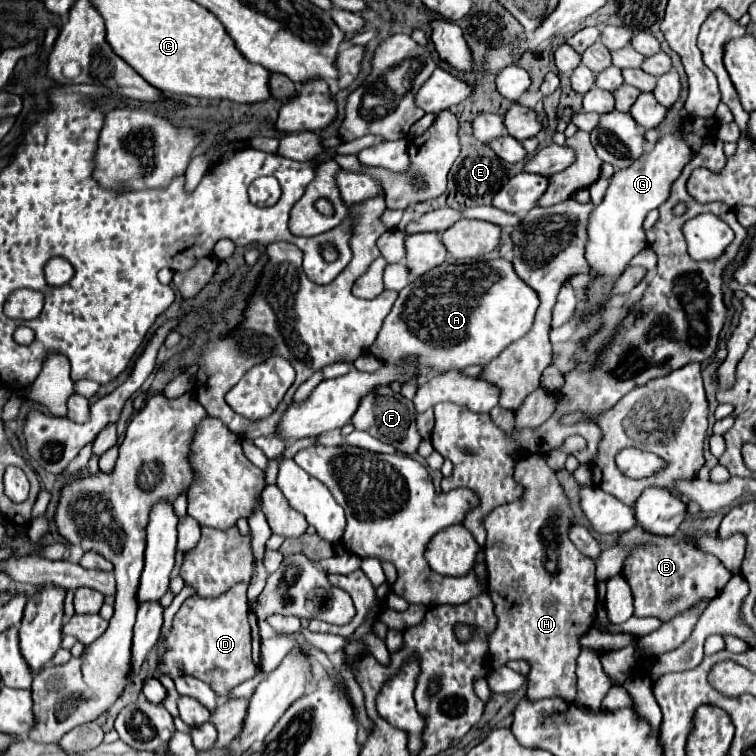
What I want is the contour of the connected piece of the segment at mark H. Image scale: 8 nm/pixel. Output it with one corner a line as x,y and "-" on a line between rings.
527,456
527,458
521,458
515,466
515,480
519,484
525,486
525,494
521,500
515,500
511,504
503,504
503,506
497,506
493,508
485,518
483,518
483,526
487,530
487,544
485,544
485,566
487,566
487,592
491,596
491,600
495,602
495,614
499,618
497,622
497,628
495,628
495,634
491,634
491,642
489,642
489,654
491,654
491,660
495,666
503,666
505,662
509,660
525,660
531,670
529,670
529,698
531,700
539,700
539,698
545,698
545,696
561,696
561,698
567,698
569,702
575,700
575,694
577,694
577,674
575,674
575,668
577,668
577,656
579,656
579,650
581,650
581,636
589,632
589,628
593,626
595,622
595,606
597,606
597,580
595,580
595,562
581,554
577,550
577,546
569,540
567,536
567,530
571,526
571,508
569,508
569,500
567,496
563,494
563,488
559,486
557,478
555,478
555,472
545,464
545,458
543,456

